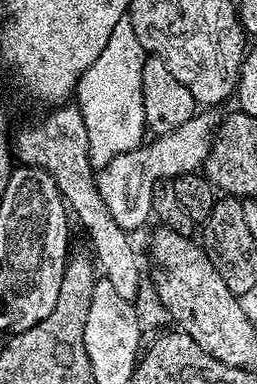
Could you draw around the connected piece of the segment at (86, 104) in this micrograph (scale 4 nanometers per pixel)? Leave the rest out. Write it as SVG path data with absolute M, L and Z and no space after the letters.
M127 18L120 19L118 25L114 25L114 33L110 33L110 41L106 45L104 54L98 57L94 65L90 65L90 69L86 69L86 73L82 73L78 81L74 92L74 103L80 108L82 121L86 123L86 141L90 145L90 161L93 168L102 168L110 161L114 161L114 157L130 153L145 142L146 128L142 105L142 65L145 58L146 52L138 41L131 23Z

